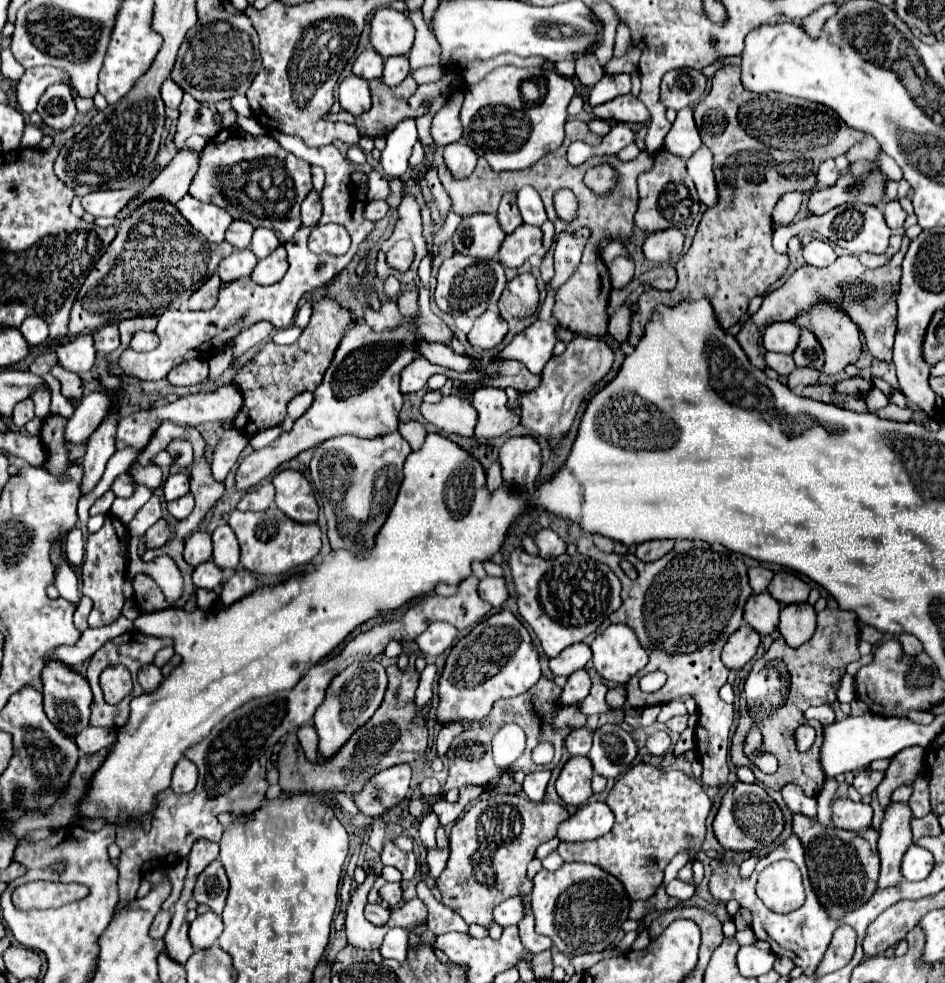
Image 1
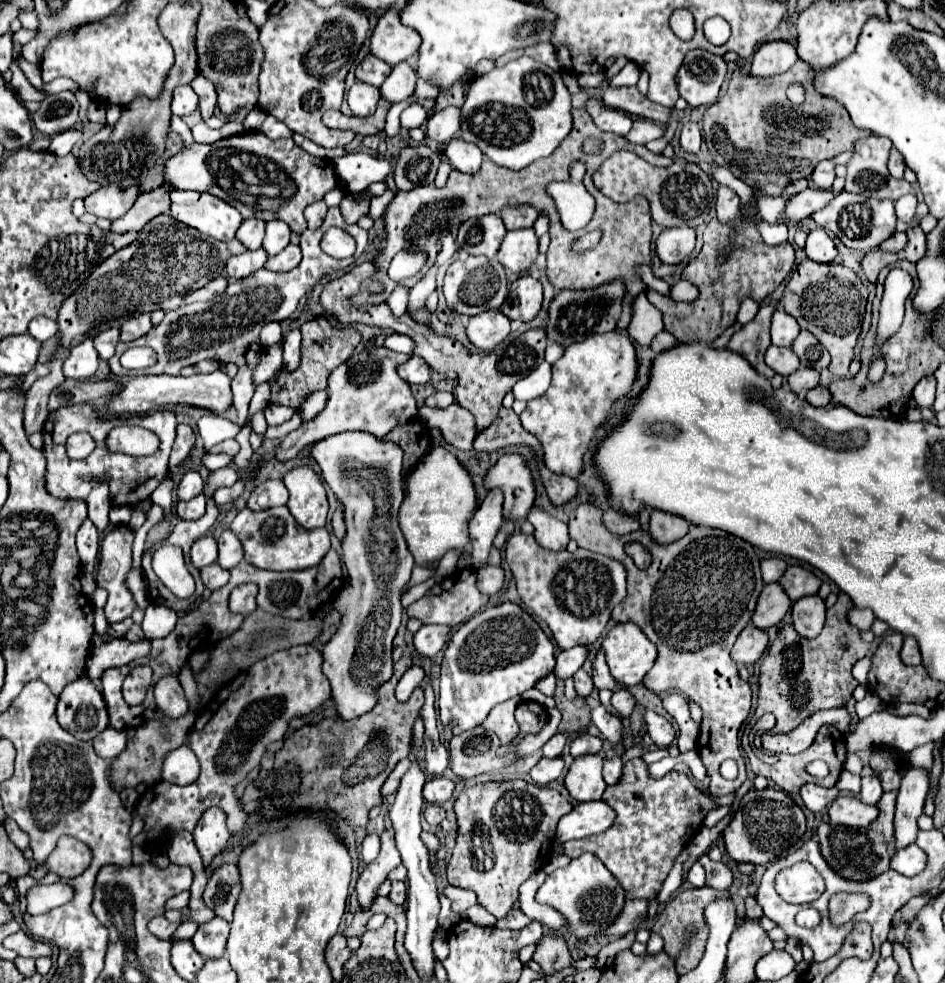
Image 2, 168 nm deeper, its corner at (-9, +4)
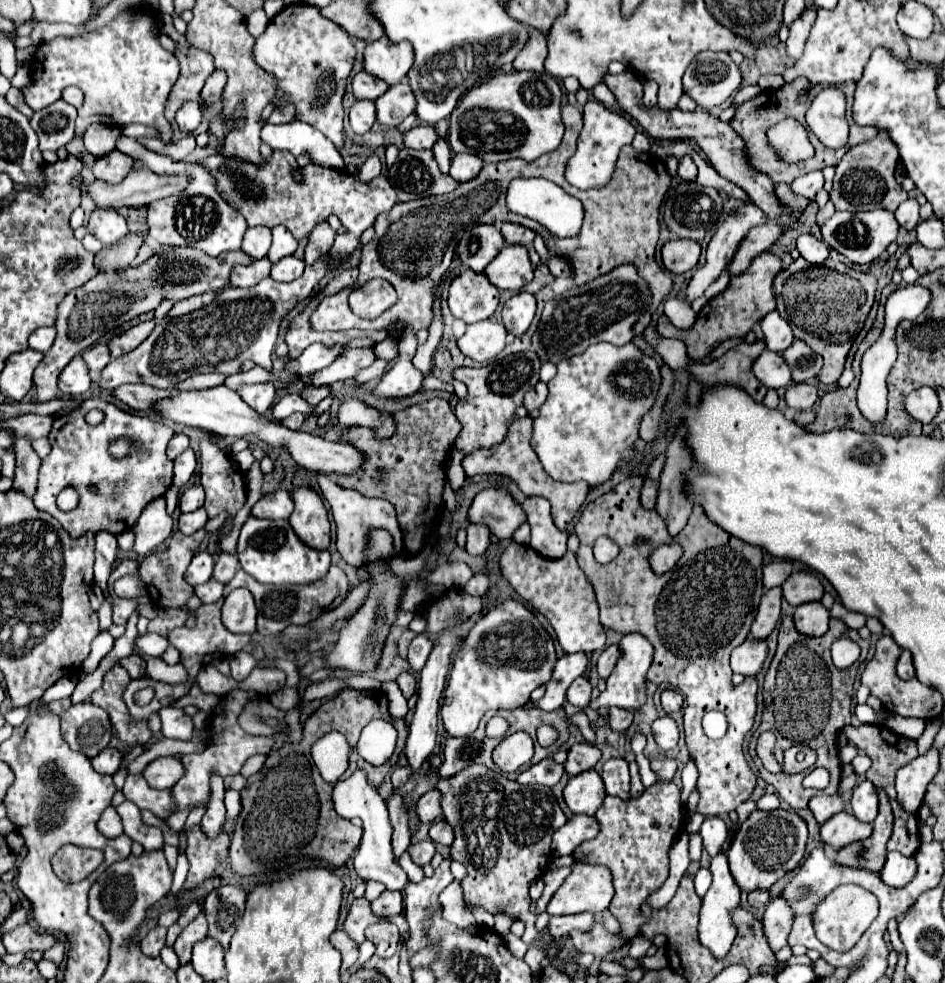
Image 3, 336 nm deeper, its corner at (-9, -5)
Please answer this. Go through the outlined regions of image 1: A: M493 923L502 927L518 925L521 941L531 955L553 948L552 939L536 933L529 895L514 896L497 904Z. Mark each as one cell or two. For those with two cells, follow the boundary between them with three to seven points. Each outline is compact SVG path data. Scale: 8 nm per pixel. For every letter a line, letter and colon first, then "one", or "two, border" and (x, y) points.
A: two, border (523, 897), (522, 917), (516, 924)

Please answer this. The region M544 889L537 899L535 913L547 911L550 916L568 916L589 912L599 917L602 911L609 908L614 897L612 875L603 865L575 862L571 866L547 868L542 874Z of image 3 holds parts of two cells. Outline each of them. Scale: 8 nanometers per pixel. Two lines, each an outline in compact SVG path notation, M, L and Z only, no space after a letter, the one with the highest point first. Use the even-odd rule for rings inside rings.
M575 862L571 870L571 874L566 877L547 904L547 913L550 916L568 916L589 912L594 917L599 917L602 911L609 908L614 897L612 875L609 869L603 865Z
M571 866L555 867L554 869L547 868L547 872L542 874L542 880L544 882L544 889L542 891L541 897L537 899L535 905L535 913L540 913L546 911L547 904L549 903L555 891L559 889L560 885L563 884L566 877L571 874Z

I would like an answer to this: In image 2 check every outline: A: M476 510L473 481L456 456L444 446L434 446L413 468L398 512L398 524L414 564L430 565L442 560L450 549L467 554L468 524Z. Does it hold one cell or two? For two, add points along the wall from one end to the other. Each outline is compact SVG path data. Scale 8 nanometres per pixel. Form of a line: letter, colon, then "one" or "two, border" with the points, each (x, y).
A: one

